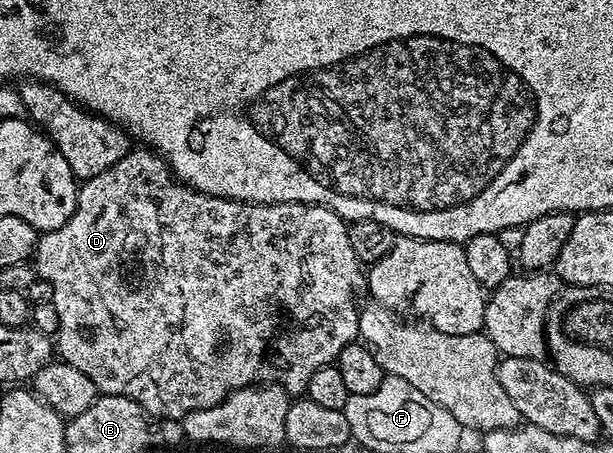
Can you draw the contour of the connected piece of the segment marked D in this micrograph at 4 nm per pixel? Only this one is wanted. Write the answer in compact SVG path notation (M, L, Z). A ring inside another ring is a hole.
M147 147L133 148L125 157L118 159L118 163L114 163L114 167L102 171L102 175L94 175L90 180L83 182L77 188L74 215L70 215L70 219L66 223L62 223L62 227L58 227L49 233L39 234L34 254L34 268L39 280L49 281L52 285L52 302L57 311L62 315L64 346L61 349L59 346L59 360L65 361L68 365L78 367L78 371L82 371L82 375L87 375L94 383L96 390L101 394L109 397L129 397L134 399L147 413L156 419L182 419L190 411L214 407L218 403L222 403L234 391L249 388L257 383L279 385L289 395L303 394L310 383L310 375L314 375L314 371L318 371L322 367L333 364L336 357L342 351L342 347L353 344L360 336L360 309L358 304L356 305L356 292L362 289L366 277L362 272L362 263L354 255L354 247L350 247L348 225L344 218L339 217L333 209L327 209L325 205L307 205L301 201L259 205L253 201L231 201L225 197L215 197L209 193L197 193L189 185L177 181L172 170L168 168L167 161Z

